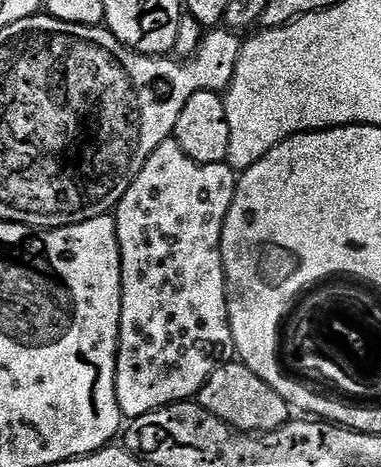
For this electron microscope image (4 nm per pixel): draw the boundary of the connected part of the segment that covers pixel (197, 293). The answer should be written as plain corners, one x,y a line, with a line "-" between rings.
171,138
152,150
118,203
114,225
122,255
122,313
116,398
127,421
169,404
193,401
219,364
235,359
222,265
222,231
235,187
236,173
229,164
197,164

